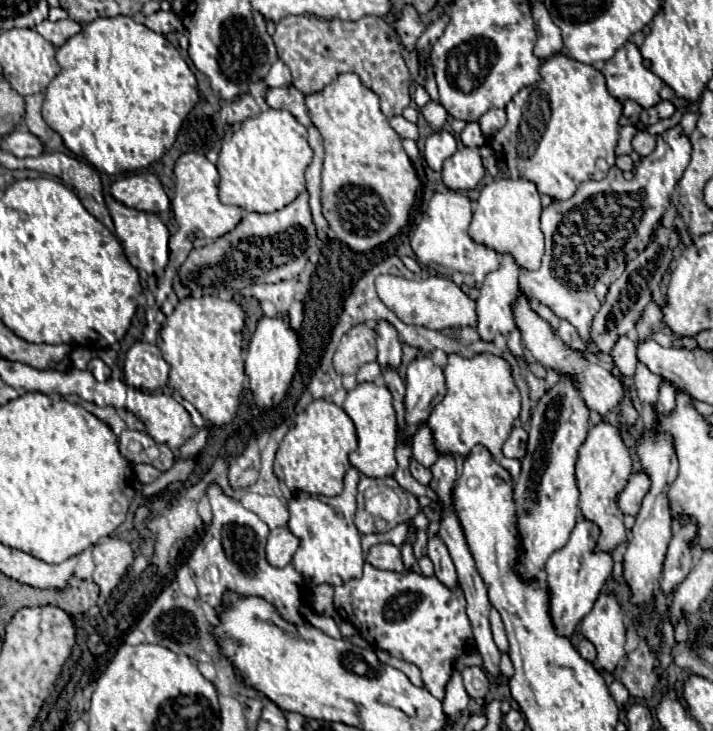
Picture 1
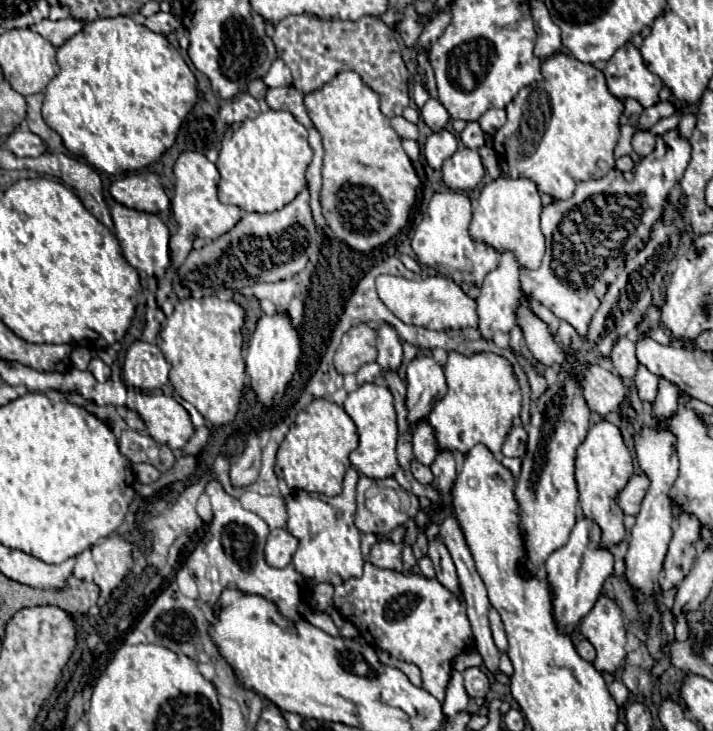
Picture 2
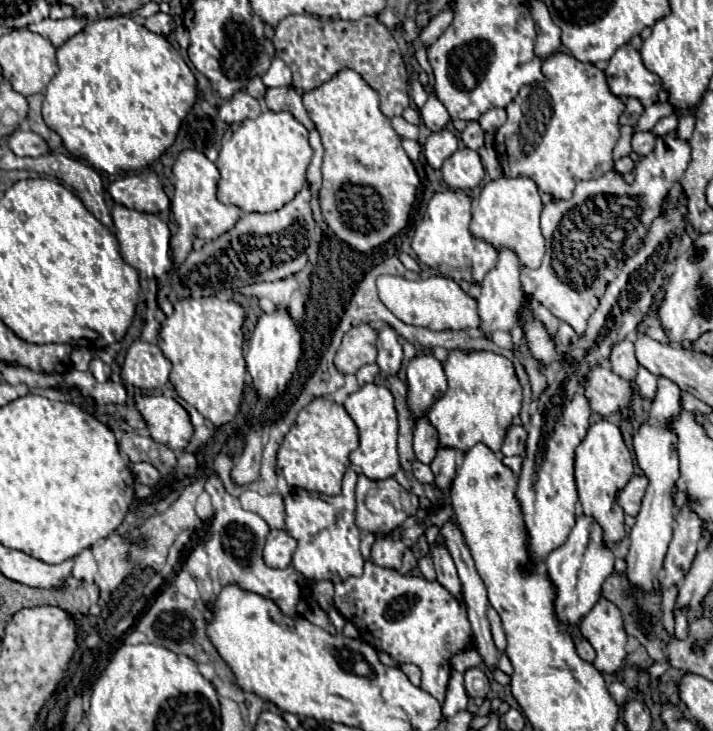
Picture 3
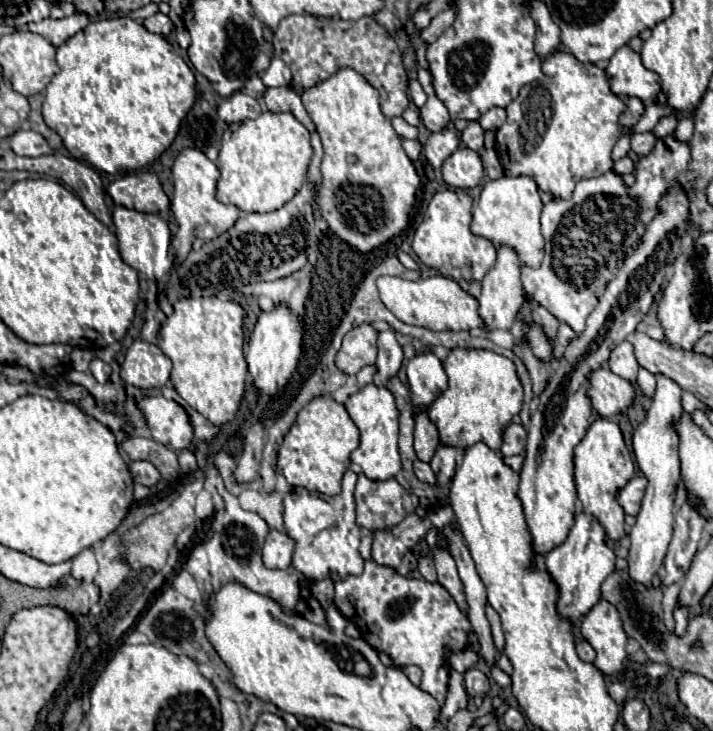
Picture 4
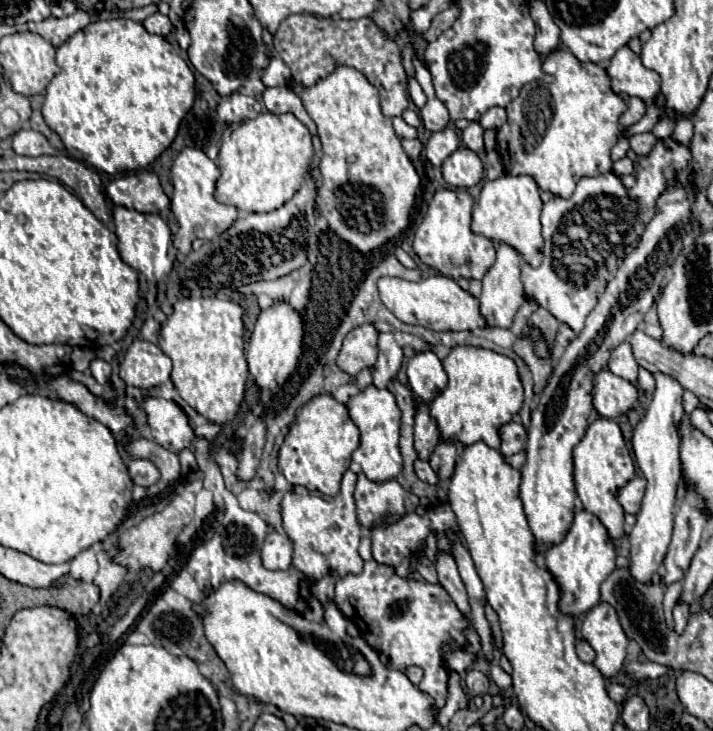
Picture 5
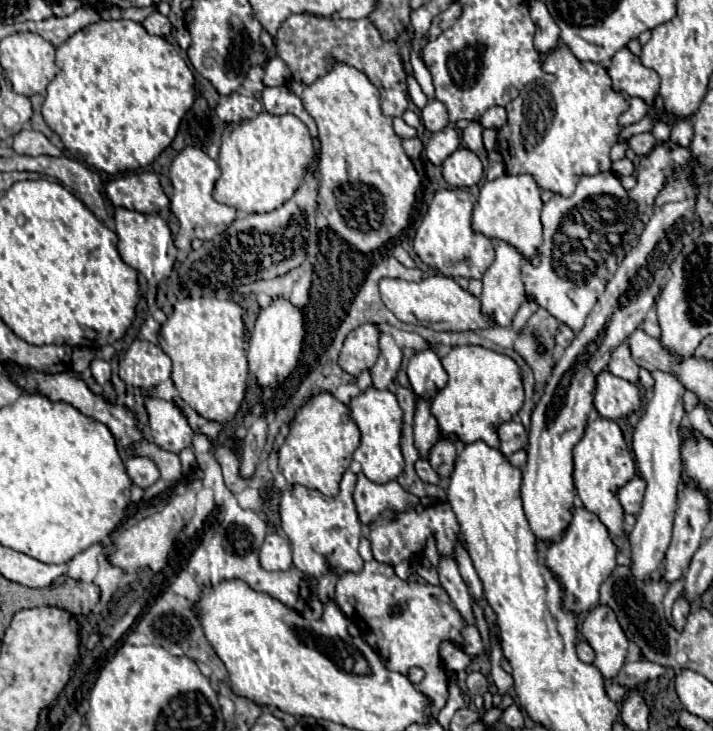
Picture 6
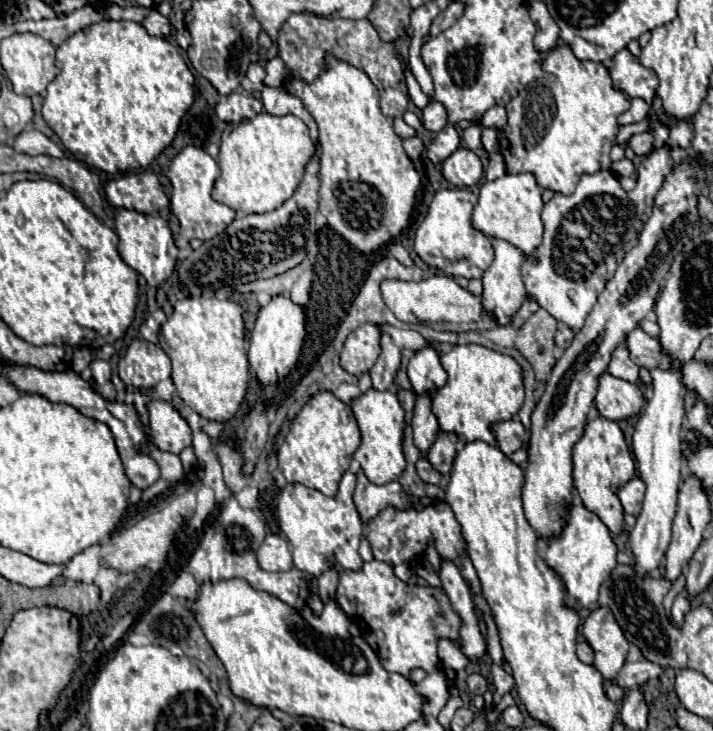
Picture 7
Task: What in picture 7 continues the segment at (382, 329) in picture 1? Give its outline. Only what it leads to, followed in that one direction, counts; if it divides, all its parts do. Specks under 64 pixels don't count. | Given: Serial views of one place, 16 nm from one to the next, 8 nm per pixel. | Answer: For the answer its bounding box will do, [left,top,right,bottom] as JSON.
[370,334,400,390]

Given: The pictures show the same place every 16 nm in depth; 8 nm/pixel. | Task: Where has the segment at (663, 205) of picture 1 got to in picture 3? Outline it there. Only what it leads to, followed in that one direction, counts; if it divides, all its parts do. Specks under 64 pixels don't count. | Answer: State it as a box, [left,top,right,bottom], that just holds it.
[520,132,690,334]

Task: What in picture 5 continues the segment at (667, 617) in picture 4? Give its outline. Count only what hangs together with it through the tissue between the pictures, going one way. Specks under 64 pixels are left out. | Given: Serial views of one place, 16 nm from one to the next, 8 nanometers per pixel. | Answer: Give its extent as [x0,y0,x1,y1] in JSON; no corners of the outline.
[663,582,682,629]

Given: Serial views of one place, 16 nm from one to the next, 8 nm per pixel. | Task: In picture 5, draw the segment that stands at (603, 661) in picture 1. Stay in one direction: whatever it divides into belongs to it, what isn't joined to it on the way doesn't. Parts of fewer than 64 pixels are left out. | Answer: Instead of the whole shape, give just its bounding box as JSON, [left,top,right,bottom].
[580,602,628,678]

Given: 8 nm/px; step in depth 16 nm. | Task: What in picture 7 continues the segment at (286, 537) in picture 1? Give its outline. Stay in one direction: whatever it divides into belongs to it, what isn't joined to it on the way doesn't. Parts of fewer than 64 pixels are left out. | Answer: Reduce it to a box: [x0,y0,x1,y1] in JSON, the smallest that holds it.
[258,532,294,572]

